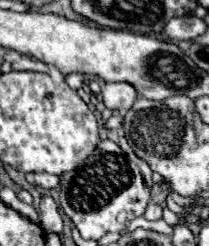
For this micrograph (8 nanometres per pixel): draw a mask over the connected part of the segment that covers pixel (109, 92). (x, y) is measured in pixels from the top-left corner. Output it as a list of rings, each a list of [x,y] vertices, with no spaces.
[[[105,82],[101,86],[101,96],[103,96],[103,104],[109,110],[119,110],[121,114],[127,112],[127,108],[131,108],[131,104],[135,102],[135,88],[131,88],[131,84],[123,84],[123,82]]]

